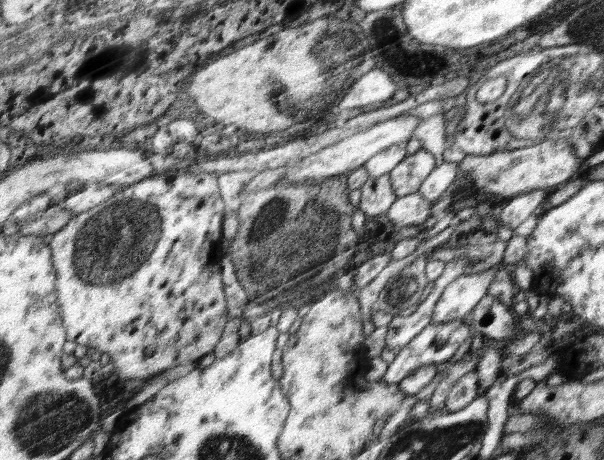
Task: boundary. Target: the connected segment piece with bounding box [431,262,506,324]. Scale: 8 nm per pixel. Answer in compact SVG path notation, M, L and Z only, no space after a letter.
M495 264L488 271L481 273L466 272L444 290L442 297L435 304L431 318L432 324L446 324L450 321L466 318L471 310L490 292L497 272L506 265Z

